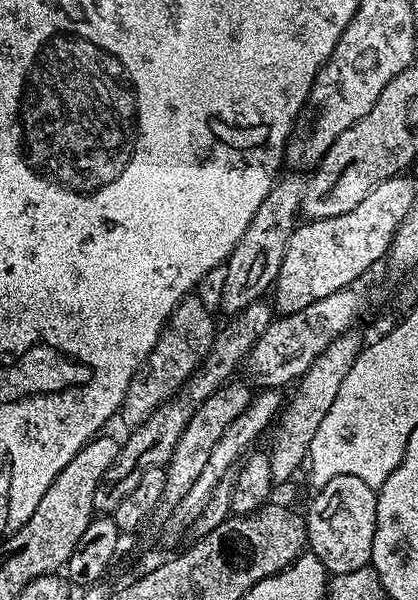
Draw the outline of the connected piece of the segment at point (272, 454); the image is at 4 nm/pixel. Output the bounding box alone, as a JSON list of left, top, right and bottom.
[268,331,362,482]

